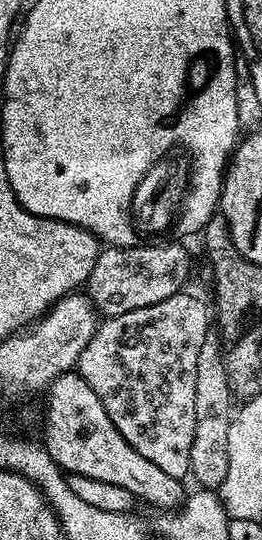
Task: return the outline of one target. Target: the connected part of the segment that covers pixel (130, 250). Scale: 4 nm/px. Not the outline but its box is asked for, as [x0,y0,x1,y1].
[88,244,186,316]

